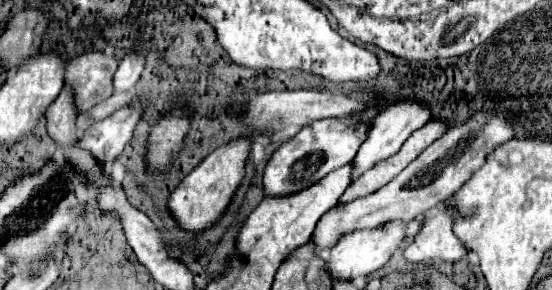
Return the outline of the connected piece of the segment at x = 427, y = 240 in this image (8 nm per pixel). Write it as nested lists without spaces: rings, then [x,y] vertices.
[[[444,209],[440,215],[436,215],[436,219],[426,219],[422,229],[418,231],[418,235],[414,237],[414,241],[406,247],[404,257],[412,263],[416,261],[432,261],[432,259],[444,259],[444,261],[458,261],[460,257],[464,257],[464,247],[460,247],[460,241],[456,239],[456,235],[452,235],[452,217],[448,215],[448,211]]]

